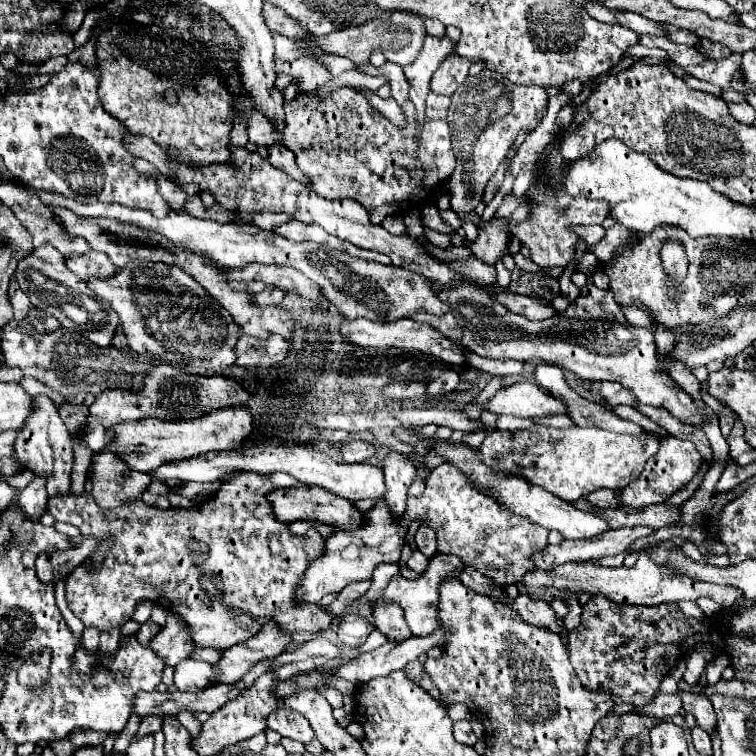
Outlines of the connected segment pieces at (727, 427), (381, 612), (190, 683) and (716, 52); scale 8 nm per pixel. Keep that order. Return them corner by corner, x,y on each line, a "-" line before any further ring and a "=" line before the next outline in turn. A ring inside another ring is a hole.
723,407
723,413
719,415
719,421
721,421
721,432
725,439
729,437
736,417
737,414
733,411
729,411
729,407
=
397,603
385,605
385,607
373,607
377,629
389,639
389,641
405,641
411,637
411,631
401,615
401,607
=
187,657
177,667
173,667
173,671
175,671
175,687
179,691
199,693
209,687
209,675
213,675
213,665
=
701,39
701,41
697,43
697,49
708,58
716,60
727,58
732,53
725,45
719,45
719,43
709,41
709,39

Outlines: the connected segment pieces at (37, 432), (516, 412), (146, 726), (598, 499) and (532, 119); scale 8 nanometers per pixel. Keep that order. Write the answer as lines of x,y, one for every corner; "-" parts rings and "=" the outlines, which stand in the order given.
35,397
33,401
33,413
25,421
23,431
17,431
15,437
15,455
21,459
29,471
33,471
39,477
47,479
47,495
67,495
71,489
71,467
73,467
73,441
67,435
67,427
61,421
55,405
51,403
49,397
=
521,381
509,387
499,389
489,401
483,403
485,411
495,415
513,415
513,417
545,417
545,415
567,415
567,407
561,399
549,395
539,385
=
145,715
141,725
139,725
137,735
133,735
131,741
137,741
137,739
149,735
149,733
155,733
155,731
161,731
161,717
159,715
=
599,489
599,491
591,493
587,499
589,499
591,503
595,503
597,507
615,507
615,509
623,507
623,503
617,501
615,491
611,491
611,489
=
481,71
469,75
451,97
447,123
451,127
451,145
455,151
455,169
447,179
451,211
465,217
475,209
485,193
489,179
495,175
505,153
513,145
517,133
525,127
537,127
547,109
547,93
543,87
523,87
503,81
503,75

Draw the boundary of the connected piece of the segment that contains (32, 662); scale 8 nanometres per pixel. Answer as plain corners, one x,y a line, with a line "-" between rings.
33,651
19,667
17,675
19,675
19,683
33,689
33,687
39,687
41,683
45,683
45,679
49,677
49,663
51,663
51,651
49,655
45,653
43,657

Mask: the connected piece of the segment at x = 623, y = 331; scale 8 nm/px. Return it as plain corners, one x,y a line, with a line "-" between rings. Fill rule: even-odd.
471,283
457,285
453,289
441,291
439,299
449,303
449,311
445,315
437,317
437,315
429,315
429,313
415,313
411,317
417,319
419,323
429,323
441,335
453,339
453,343
465,343
465,347
469,347
479,357
485,357
485,359
515,359
515,361
537,361
539,359
539,361
545,361
545,363
559,365
561,369
567,369
567,371
575,373
581,379
617,381
623,387
631,389
637,395
637,399
645,405
663,407
677,419
689,419
687,425
693,425
693,427
701,427
701,423
703,423
703,417
695,409
693,399
669,375
661,375
657,371
657,349
655,349
653,333
645,327
631,325
625,319
623,311
619,309
617,301
613,299
611,291
603,291
603,289
597,289
595,285
591,285
587,295
579,295
563,313
557,313
553,319
545,319
545,321
529,321
529,319
525,319
525,317
521,317
513,311
505,311
505,315
495,313
493,305
501,305
501,303
495,303
489,297
487,289
483,289
479,285
471,285

